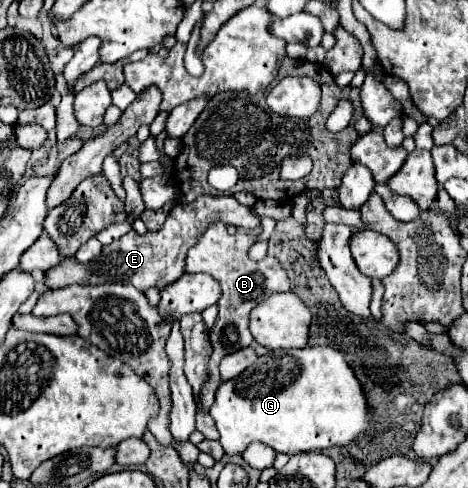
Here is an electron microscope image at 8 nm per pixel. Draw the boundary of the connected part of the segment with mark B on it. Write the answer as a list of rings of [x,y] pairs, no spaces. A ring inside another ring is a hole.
[[[210,225],[204,231],[204,237],[200,237],[200,241],[192,249],[188,249],[184,271],[186,273],[208,273],[222,287],[222,297],[218,299],[220,313],[218,313],[214,327],[210,329],[210,343],[212,343],[214,351],[210,357],[208,369],[212,373],[212,379],[208,385],[204,385],[204,389],[200,393],[200,401],[202,401],[204,409],[210,409],[210,405],[214,403],[214,393],[222,383],[220,375],[218,375],[220,359],[230,353],[236,353],[238,349],[250,347],[250,343],[254,341],[254,337],[248,329],[250,311],[256,305],[260,305],[260,301],[264,301],[264,297],[270,297],[272,293],[290,291],[290,279],[274,257],[264,257],[262,261],[252,261],[248,257],[248,249],[252,243],[254,243],[252,237],[246,233],[238,231],[236,235],[228,235],[226,225]],[[222,261],[226,261],[226,267],[220,267]]]

